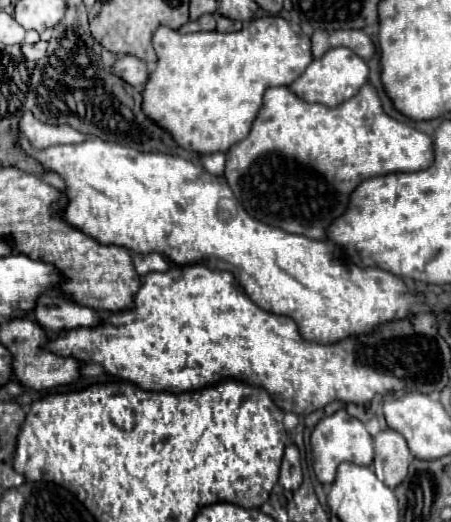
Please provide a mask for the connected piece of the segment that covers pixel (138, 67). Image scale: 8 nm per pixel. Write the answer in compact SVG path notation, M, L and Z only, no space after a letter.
M124 56L122 60L116 62L114 74L118 74L120 78L124 78L130 86L142 90L142 86L146 84L146 80L150 76L150 70L146 68L146 62L138 60L136 56Z

